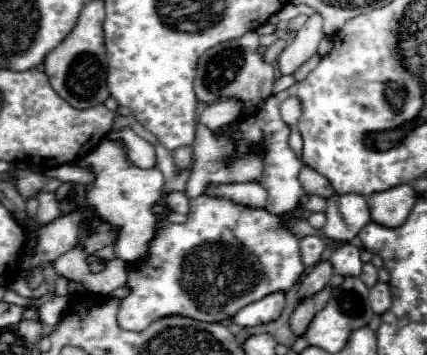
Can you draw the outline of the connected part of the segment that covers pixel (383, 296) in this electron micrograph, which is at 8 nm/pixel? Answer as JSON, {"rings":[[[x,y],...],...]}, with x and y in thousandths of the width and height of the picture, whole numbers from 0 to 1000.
{"rings":[[[883,794],[864,825],[864,856],[874,868],[874,879],[897,885],[916,868],[916,828],[911,828],[911,806],[897,794]]]}

